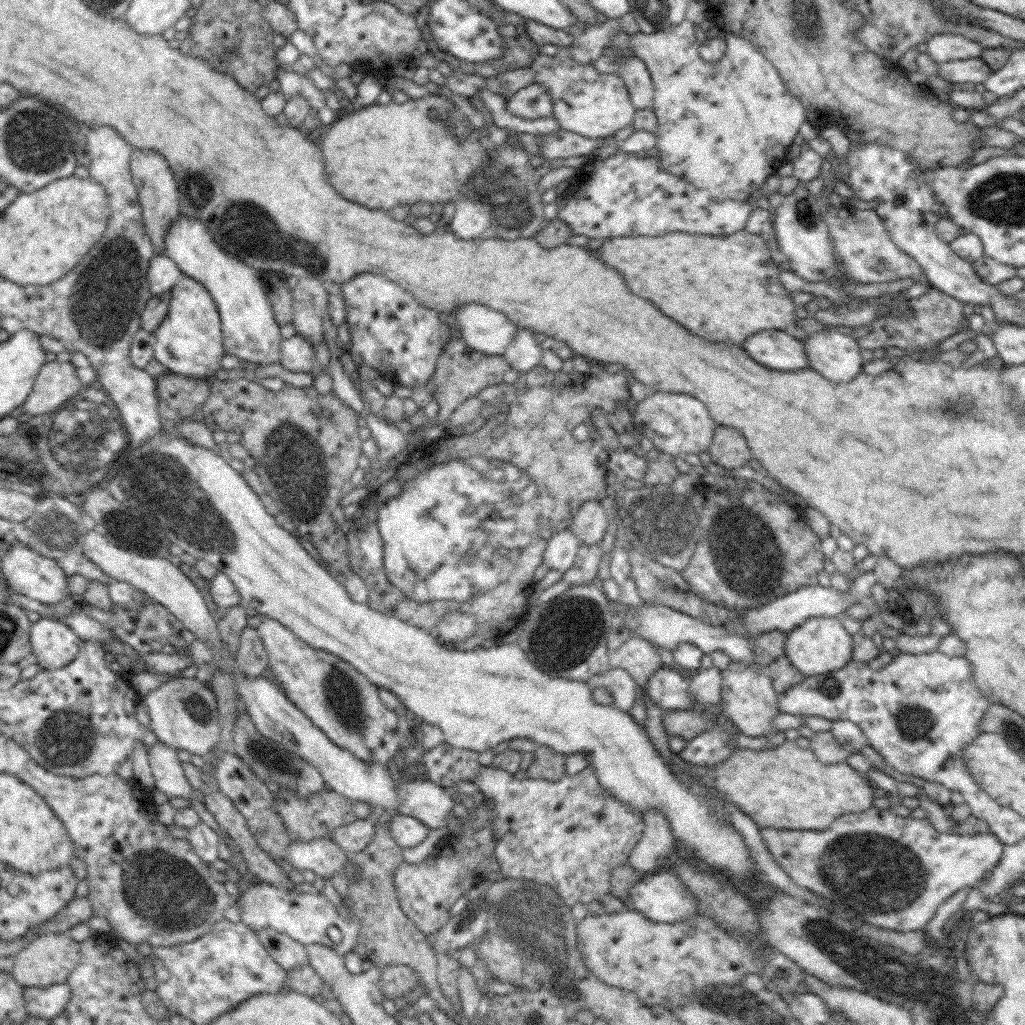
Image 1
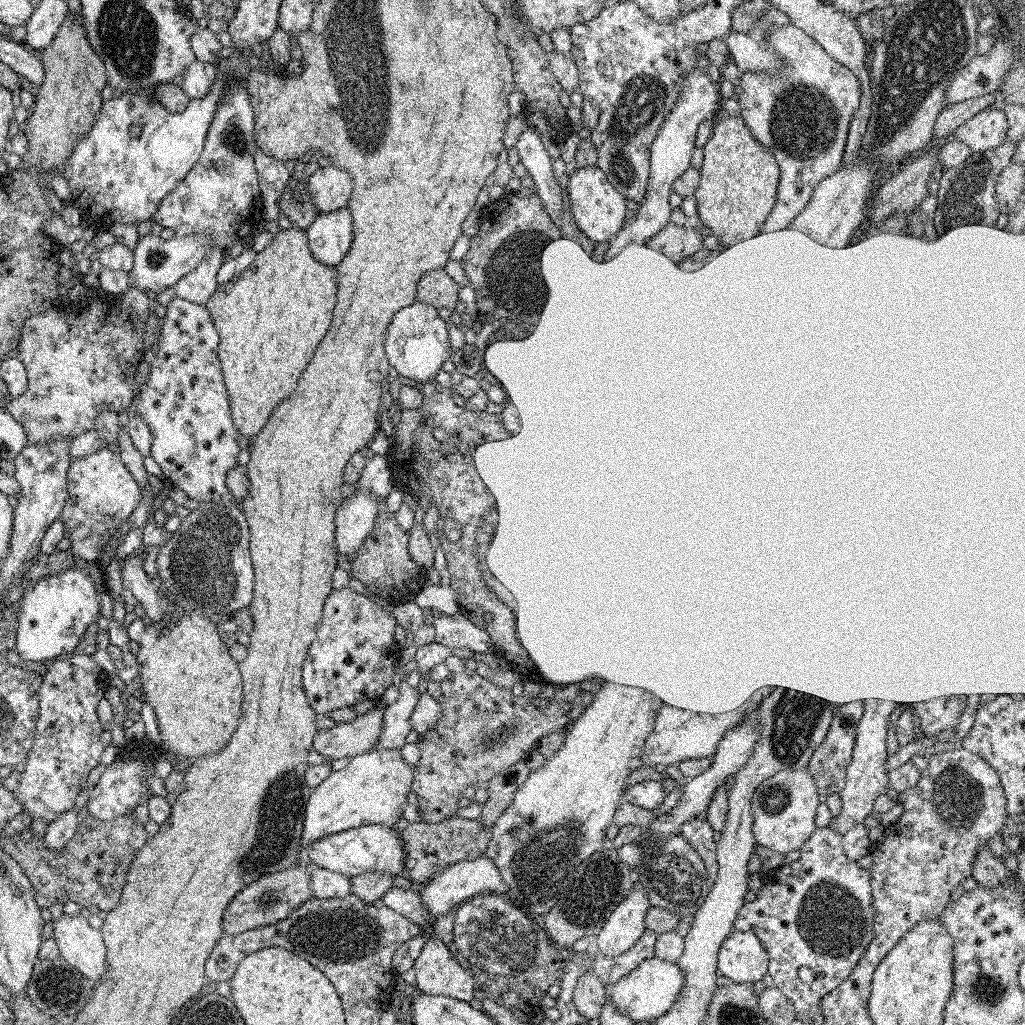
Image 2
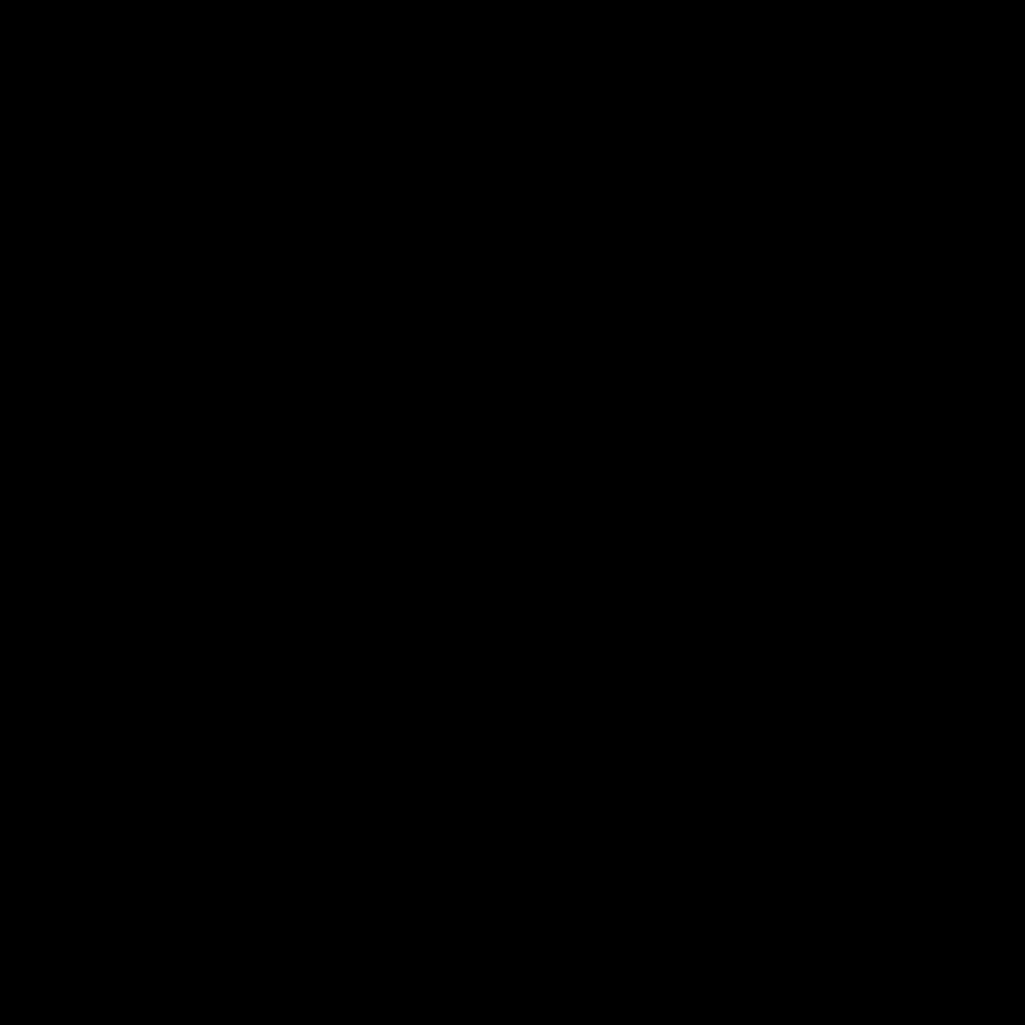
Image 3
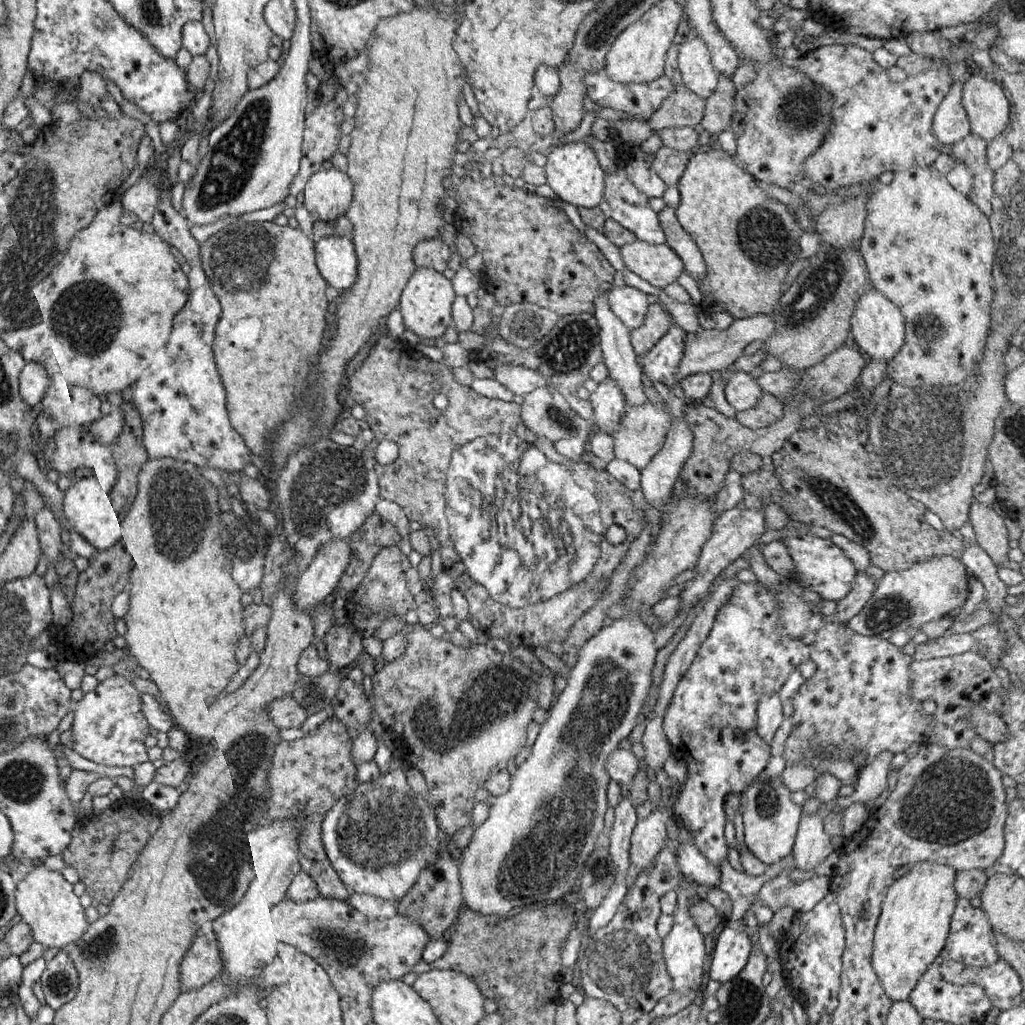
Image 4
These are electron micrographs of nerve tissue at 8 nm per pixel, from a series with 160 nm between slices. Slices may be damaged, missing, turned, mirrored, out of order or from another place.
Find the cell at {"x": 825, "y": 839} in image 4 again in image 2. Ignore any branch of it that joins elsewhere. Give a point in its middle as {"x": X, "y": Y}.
{"x": 866, "y": 779}

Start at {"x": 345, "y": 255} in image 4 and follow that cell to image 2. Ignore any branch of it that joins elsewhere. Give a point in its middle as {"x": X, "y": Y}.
{"x": 330, "y": 234}

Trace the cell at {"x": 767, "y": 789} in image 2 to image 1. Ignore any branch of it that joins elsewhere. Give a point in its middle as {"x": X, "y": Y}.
{"x": 183, "y": 715}

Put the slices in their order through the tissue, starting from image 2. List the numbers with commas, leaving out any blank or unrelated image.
2, 1, 4

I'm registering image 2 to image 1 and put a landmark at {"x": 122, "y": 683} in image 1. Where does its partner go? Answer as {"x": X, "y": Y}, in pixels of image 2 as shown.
{"x": 768, "y": 885}

